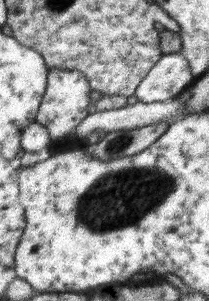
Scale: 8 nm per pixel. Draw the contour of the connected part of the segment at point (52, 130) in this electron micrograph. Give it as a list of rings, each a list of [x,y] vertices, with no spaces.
[[[50,68],[47,71],[47,86],[36,116],[36,121],[47,128],[52,144],[71,134],[74,128],[91,112],[95,93],[82,72]]]

